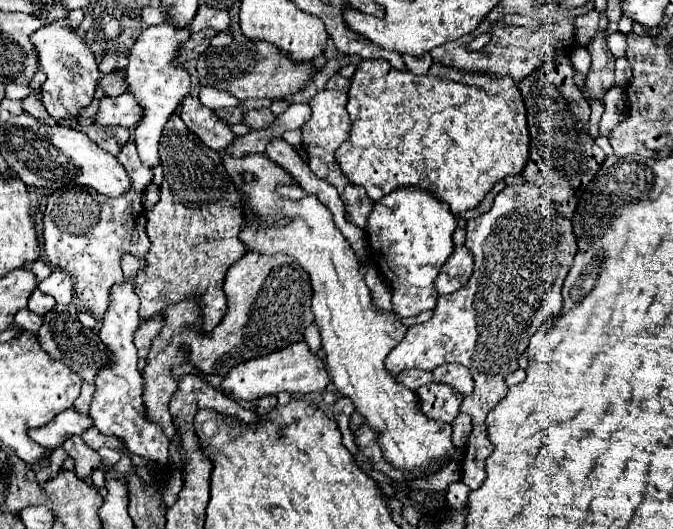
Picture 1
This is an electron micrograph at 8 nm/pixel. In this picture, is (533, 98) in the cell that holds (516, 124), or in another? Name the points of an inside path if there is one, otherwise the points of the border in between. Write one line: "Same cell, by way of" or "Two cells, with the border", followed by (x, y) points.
Two cells, with the border (517, 84), (526, 106), (527, 126), (530, 134), (529, 159), (522, 174)

